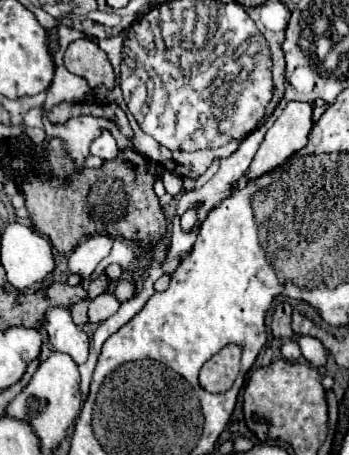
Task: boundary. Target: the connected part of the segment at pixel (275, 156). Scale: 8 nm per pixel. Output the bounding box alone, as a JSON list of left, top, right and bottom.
[242,102,312,182]

